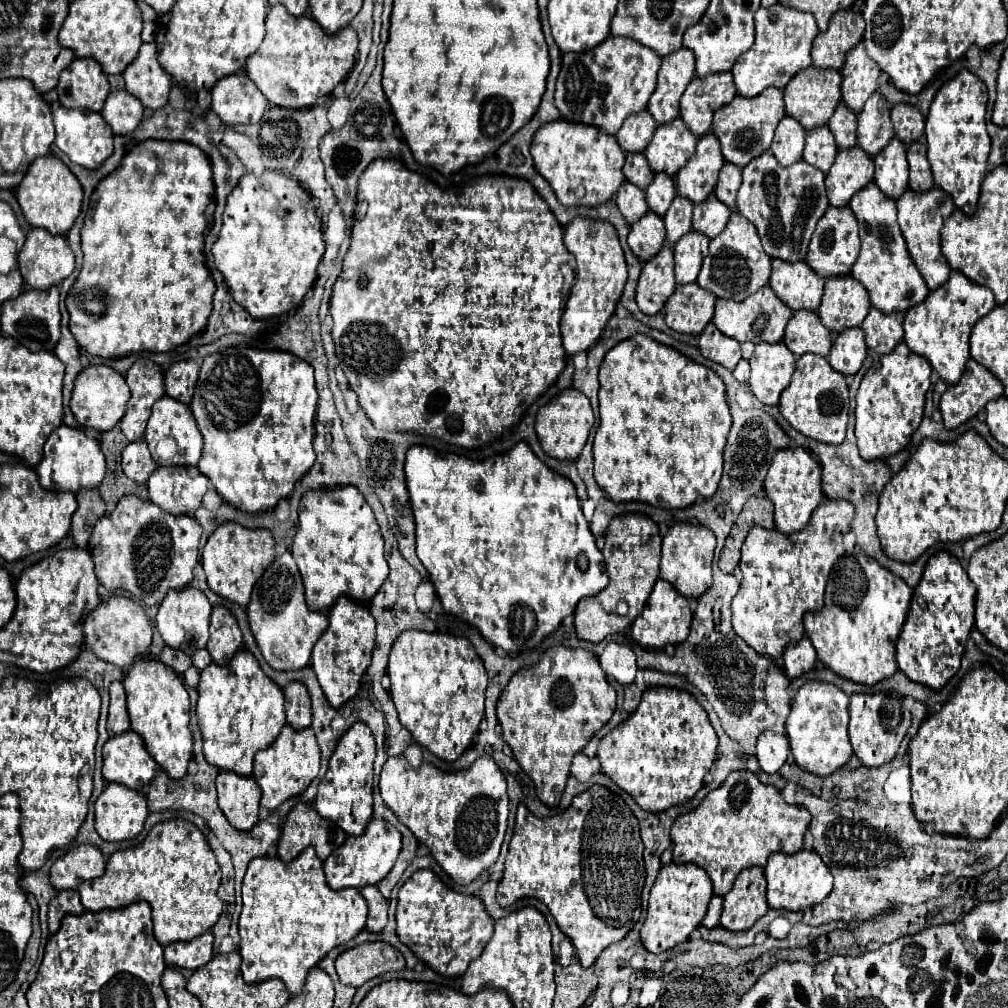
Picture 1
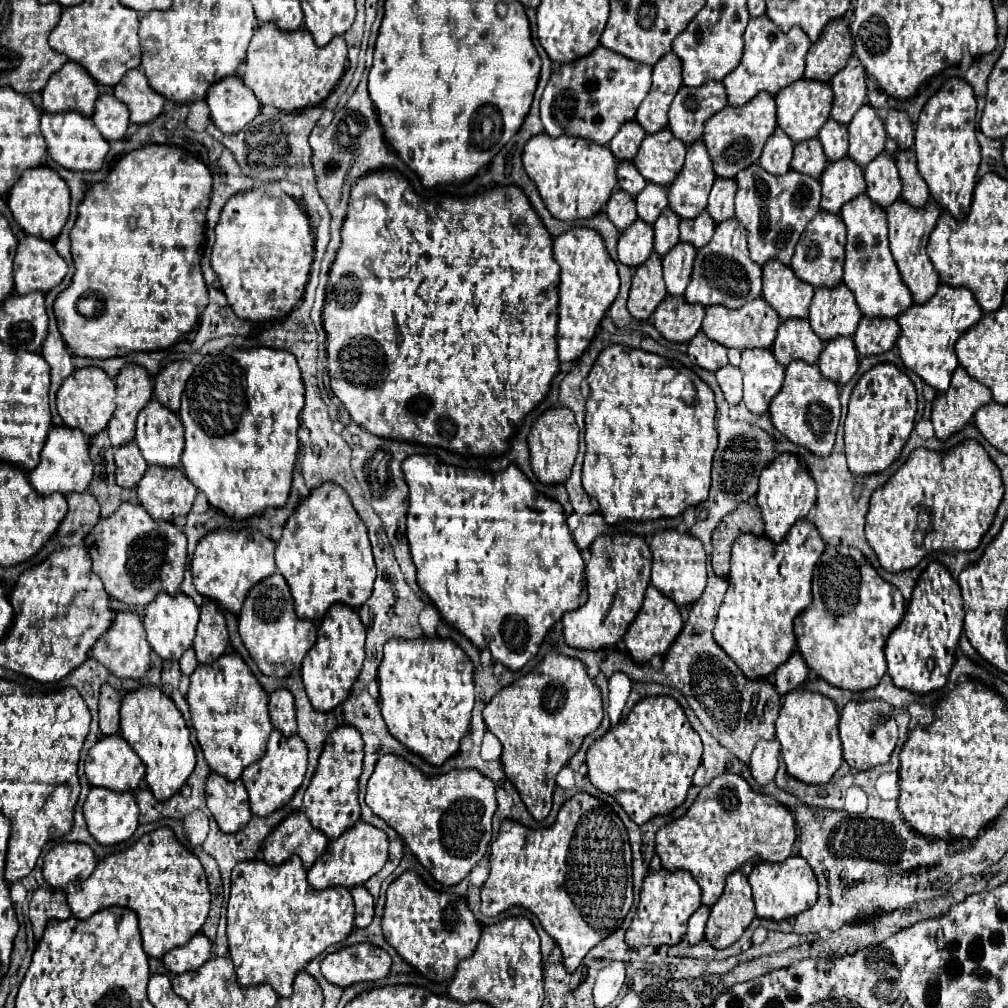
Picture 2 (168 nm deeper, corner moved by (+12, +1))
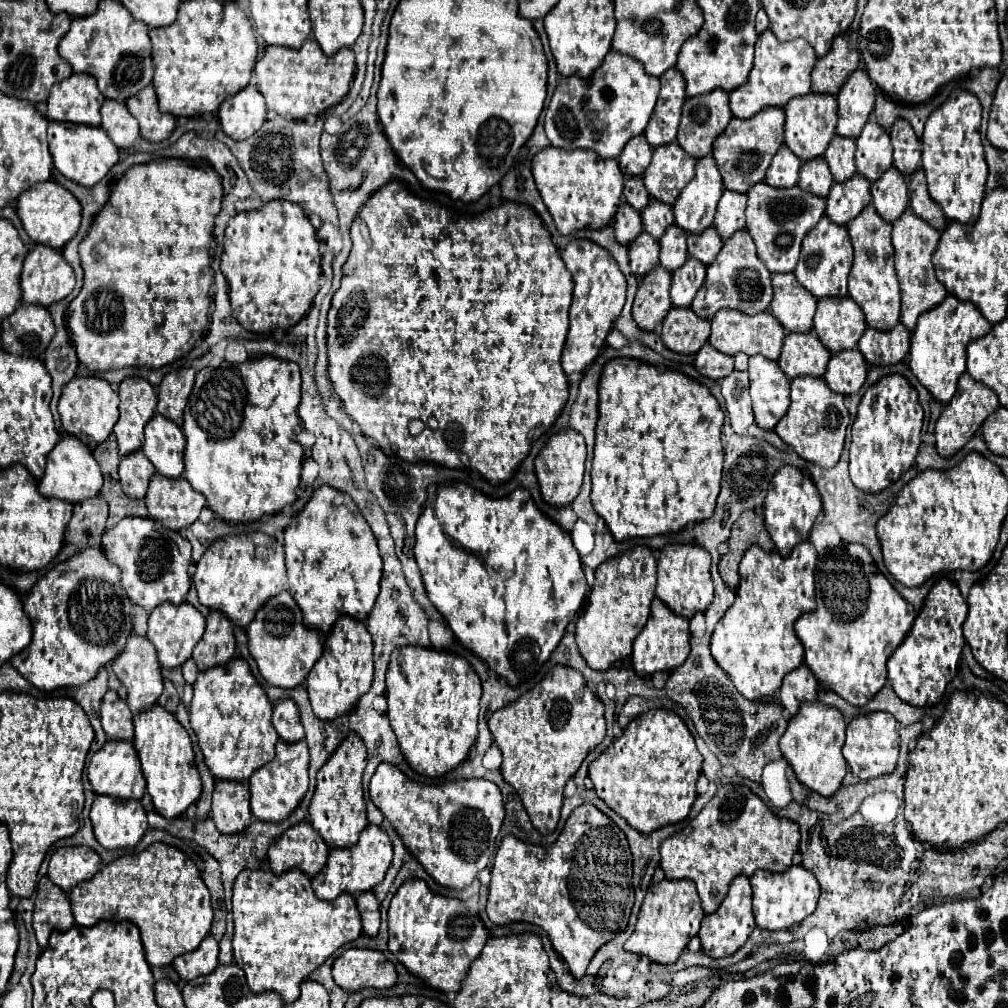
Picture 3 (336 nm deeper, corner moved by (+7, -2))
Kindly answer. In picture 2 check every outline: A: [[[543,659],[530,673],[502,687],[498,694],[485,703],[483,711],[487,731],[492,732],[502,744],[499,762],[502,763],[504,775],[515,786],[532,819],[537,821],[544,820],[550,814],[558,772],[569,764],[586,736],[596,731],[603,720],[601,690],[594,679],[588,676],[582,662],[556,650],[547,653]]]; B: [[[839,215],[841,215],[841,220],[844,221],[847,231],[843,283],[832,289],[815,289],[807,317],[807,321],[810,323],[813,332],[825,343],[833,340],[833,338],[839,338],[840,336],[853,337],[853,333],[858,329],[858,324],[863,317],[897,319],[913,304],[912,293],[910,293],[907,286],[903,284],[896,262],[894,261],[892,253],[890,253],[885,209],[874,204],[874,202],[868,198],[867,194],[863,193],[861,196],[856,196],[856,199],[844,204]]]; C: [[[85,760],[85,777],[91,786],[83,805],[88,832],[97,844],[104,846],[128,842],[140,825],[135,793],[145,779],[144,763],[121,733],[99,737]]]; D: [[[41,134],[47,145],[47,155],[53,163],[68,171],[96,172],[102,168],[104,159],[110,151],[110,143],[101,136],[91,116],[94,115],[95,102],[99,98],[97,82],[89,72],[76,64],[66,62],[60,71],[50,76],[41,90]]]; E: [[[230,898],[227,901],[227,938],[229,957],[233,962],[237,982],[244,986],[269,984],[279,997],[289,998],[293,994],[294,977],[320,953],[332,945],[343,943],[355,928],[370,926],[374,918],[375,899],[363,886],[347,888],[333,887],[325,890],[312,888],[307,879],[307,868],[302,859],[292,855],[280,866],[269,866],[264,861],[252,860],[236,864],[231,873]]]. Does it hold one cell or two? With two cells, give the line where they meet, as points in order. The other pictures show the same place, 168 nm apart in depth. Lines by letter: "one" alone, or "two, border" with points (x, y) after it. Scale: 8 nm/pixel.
A: one
B: two, border (843, 282), (855, 299), (863, 316)
C: two, border (91, 787), (108, 787), (115, 791), (134, 793)
D: two, border (43, 112), (55, 113), (69, 110), (90, 117)
E: two, border (350, 890), (354, 905), (353, 924), (355, 927)

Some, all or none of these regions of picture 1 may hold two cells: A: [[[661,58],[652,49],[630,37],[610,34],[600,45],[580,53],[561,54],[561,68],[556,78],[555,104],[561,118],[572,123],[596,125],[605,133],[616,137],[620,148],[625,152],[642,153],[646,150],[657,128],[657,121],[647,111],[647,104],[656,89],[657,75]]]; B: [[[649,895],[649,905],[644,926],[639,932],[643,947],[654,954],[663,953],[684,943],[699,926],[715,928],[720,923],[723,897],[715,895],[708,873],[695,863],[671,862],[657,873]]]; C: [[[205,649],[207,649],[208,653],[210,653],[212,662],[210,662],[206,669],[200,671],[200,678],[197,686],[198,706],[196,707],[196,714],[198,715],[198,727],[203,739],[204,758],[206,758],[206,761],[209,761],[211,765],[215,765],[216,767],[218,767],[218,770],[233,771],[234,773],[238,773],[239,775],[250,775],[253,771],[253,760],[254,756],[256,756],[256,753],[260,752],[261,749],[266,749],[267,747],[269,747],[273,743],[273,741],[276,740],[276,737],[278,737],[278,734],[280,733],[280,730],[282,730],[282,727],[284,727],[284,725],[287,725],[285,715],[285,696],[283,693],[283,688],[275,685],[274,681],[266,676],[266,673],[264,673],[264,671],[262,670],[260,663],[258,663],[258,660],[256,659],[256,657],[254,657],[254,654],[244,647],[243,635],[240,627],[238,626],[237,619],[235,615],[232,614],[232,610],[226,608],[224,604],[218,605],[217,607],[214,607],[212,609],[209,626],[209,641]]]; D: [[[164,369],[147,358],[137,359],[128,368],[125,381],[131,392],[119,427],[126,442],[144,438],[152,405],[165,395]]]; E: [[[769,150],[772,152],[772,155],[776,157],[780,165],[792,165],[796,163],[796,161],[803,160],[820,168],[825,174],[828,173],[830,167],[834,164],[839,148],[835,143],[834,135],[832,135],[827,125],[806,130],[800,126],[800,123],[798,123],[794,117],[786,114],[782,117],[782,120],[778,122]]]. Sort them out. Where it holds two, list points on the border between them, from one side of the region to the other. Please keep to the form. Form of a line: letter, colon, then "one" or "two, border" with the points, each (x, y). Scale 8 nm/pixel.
A: two, border (646, 109), (643, 108), (637, 112), (632, 112), (623, 121), (615, 135)
B: two, border (714, 894), (707, 904), (701, 925)
C: two, border (243, 647), (226, 664), (212, 662)
D: one
E: two, border (806, 130), (802, 150), (803, 159)

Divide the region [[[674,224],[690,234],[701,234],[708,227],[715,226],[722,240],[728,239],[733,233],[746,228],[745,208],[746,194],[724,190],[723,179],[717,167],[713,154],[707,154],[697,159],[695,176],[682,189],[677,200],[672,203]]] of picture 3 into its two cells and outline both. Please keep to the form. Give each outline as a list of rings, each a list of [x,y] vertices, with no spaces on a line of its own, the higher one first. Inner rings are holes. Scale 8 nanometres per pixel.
[[[713,154],[697,159],[695,176],[672,203],[674,224],[690,234],[701,234],[714,226],[714,215],[723,191],[723,179]]]
[[[724,190],[714,215],[714,226],[722,240],[746,228],[746,194]]]

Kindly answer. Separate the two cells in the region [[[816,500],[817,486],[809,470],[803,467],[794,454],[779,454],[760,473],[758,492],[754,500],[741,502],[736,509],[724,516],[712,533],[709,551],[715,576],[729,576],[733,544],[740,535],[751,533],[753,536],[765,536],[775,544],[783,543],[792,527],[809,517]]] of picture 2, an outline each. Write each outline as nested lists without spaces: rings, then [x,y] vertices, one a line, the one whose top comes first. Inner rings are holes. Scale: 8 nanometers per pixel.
[[[779,454],[760,473],[758,492],[754,497],[764,521],[765,537],[775,544],[783,543],[792,527],[809,517],[816,500],[817,486],[809,470],[803,467],[794,454]]]
[[[756,501],[741,502],[724,516],[711,536],[712,570],[715,576],[727,578],[731,567],[734,542],[744,533],[765,536],[765,525]]]

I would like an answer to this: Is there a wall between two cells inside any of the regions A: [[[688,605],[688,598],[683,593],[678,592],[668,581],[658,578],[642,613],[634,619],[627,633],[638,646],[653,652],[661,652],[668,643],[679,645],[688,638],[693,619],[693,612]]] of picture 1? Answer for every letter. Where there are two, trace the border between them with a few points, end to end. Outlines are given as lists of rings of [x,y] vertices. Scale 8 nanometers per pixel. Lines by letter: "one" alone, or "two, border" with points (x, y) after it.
A: one

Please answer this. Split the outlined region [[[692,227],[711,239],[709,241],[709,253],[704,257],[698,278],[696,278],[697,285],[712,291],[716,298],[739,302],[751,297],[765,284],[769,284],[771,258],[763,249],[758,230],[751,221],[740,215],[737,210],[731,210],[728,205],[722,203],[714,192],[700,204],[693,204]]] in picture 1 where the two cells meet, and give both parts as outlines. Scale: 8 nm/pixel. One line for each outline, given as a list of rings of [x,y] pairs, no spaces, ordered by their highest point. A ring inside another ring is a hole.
[[[713,192],[700,204],[693,204],[692,227],[714,239],[726,227],[733,210]]]
[[[733,210],[726,227],[709,241],[709,253],[704,257],[696,284],[709,289],[719,299],[743,301],[765,284],[769,284],[771,258],[764,251],[758,230],[751,221]]]

